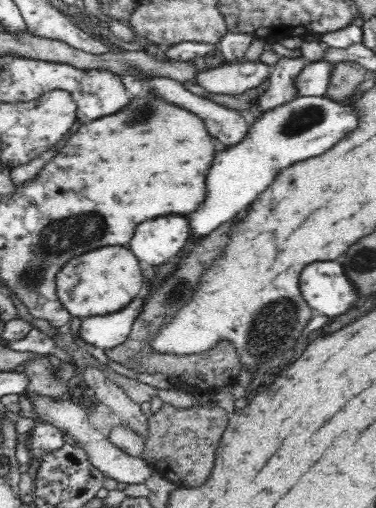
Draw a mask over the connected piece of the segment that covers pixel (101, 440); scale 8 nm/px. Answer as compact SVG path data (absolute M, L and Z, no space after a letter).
M38 397L28 398L34 406L36 412L36 419L34 421L50 422L58 427L72 439L75 445L84 449L88 455L88 461L92 462L94 467L98 468L104 476L116 479L118 482L137 484L145 483L146 479L152 474L153 467L141 457L131 456L118 449L106 436L100 431L96 430L92 423L88 420L90 411L86 411L84 407L79 406L78 403L72 400L62 401L60 399L52 399L51 397Z

